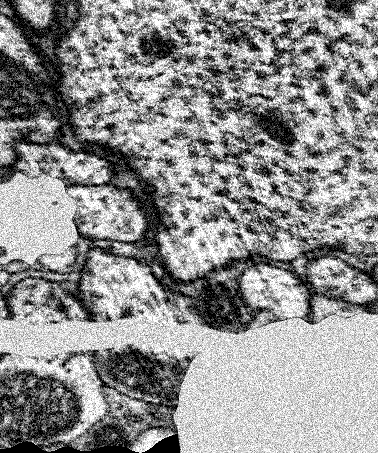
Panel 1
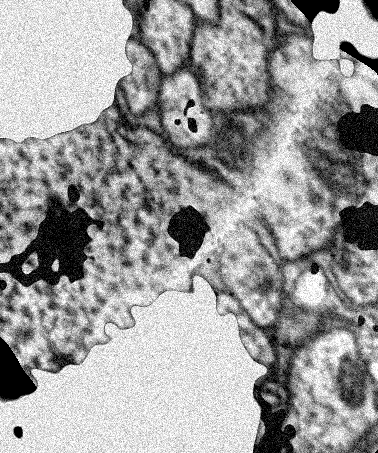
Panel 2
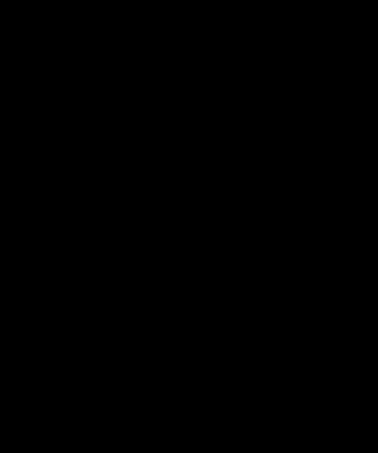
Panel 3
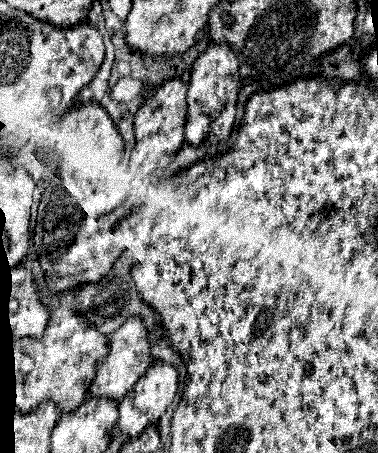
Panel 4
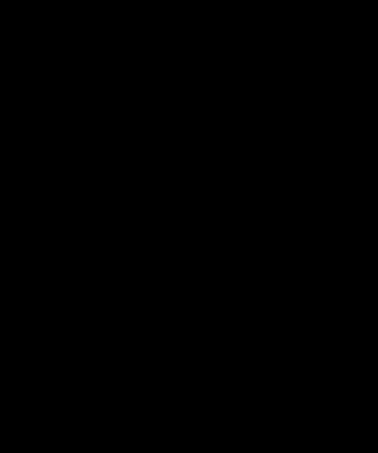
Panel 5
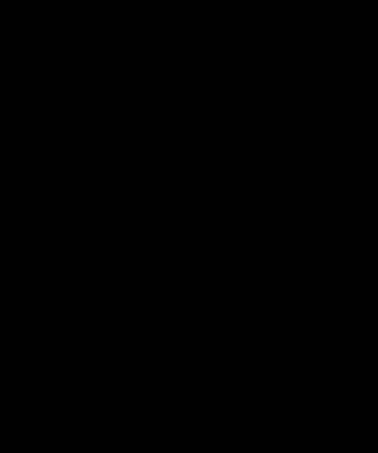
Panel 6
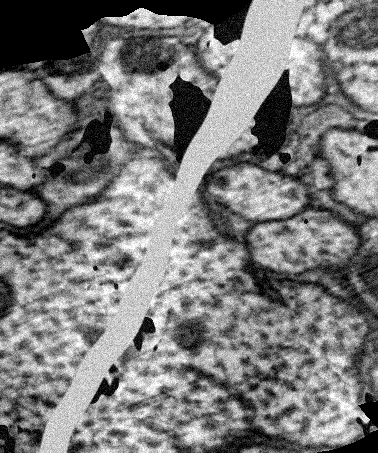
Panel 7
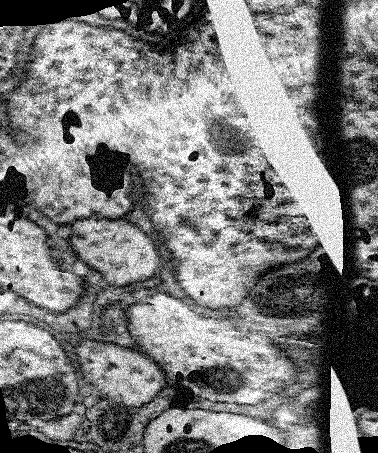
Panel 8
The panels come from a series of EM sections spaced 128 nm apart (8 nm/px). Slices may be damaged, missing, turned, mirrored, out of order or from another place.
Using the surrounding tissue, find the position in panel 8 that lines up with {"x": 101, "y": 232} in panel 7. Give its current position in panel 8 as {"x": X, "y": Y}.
{"x": 274, "y": 234}

